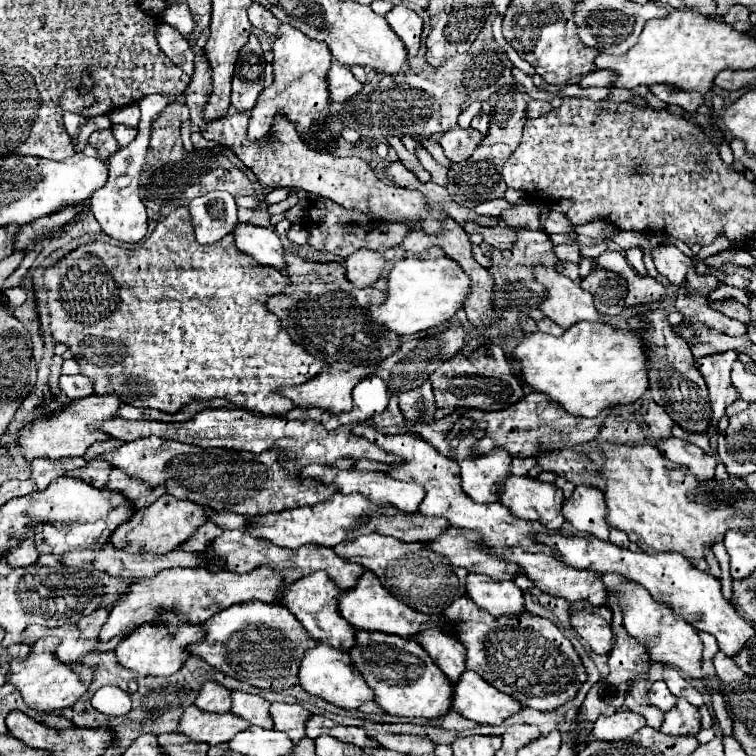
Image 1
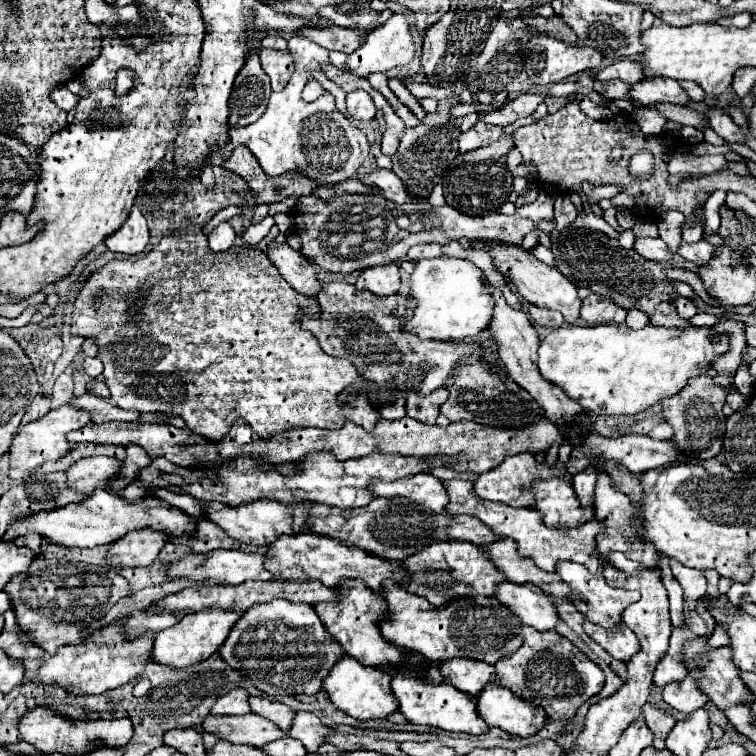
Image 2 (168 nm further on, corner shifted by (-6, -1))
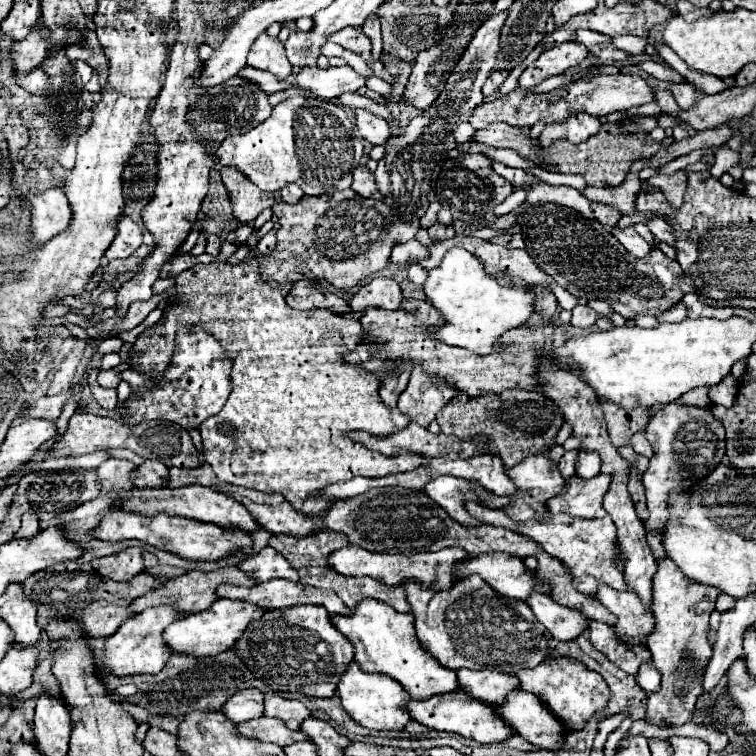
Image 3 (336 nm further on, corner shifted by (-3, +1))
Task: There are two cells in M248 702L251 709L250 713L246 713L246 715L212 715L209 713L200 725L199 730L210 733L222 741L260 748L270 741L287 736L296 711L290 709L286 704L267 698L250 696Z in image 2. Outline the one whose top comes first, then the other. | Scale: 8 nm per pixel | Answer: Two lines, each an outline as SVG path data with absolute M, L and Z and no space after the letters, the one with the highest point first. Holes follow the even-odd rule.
M250 696L248 702L251 712L272 721L272 723L276 723L282 733L288 734L296 711L290 709L286 704L267 698Z
M256 713L246 715L207 714L200 725L200 731L210 733L219 740L229 743L260 747L287 736L276 723L268 721Z

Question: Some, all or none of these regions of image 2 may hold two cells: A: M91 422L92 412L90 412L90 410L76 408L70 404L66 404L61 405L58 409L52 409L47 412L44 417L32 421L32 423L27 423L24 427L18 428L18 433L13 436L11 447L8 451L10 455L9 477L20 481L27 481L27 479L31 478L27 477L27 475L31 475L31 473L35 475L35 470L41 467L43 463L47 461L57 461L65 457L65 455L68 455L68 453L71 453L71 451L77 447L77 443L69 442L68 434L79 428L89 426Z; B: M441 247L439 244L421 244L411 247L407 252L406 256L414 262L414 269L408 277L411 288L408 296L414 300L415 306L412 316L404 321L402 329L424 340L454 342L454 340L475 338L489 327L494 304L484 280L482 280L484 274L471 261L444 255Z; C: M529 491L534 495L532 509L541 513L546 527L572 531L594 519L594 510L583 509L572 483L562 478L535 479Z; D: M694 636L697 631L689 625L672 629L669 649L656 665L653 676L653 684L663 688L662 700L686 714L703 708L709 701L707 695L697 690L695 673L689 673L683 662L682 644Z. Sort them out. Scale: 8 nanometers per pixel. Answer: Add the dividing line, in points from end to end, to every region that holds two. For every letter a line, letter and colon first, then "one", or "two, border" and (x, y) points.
A: one
B: two, border (443, 255), (423, 257), (414, 262)
C: one
D: two, border (689, 673), (680, 682), (668, 682), (662, 687)

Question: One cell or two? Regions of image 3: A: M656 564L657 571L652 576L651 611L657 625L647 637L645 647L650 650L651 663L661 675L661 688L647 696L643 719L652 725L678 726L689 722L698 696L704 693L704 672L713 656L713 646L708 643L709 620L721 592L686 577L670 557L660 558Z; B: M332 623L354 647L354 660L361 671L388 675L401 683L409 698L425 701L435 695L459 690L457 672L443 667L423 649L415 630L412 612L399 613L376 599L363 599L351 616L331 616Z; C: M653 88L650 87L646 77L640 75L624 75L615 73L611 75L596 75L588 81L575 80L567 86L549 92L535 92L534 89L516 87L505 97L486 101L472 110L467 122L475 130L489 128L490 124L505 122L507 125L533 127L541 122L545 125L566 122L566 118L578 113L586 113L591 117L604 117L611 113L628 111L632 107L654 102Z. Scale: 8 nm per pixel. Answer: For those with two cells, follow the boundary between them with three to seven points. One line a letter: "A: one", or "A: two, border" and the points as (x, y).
A: one
B: one
C: one

